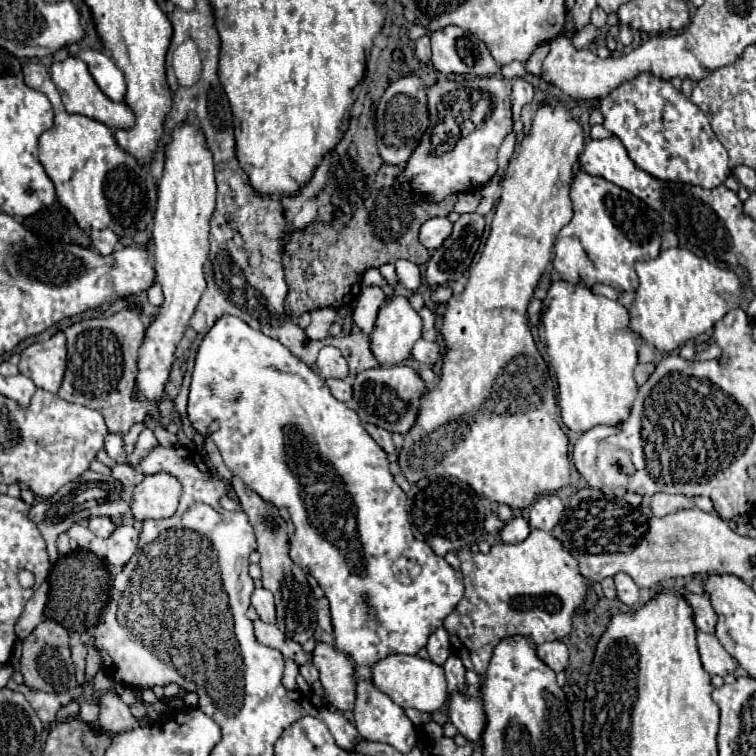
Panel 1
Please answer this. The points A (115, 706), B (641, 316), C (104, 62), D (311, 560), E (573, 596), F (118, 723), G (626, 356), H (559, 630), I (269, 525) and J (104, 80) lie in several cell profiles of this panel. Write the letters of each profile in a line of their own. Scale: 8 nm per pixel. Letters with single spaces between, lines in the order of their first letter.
A F
B
C J
D
E H
G
I

